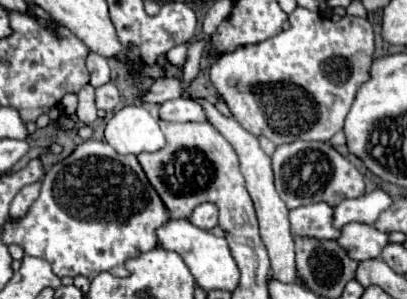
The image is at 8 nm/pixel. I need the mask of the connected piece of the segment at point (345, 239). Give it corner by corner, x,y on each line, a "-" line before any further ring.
351,222
341,228
339,244
349,252
349,256
357,262
377,258
387,244
389,234
377,230
373,224

